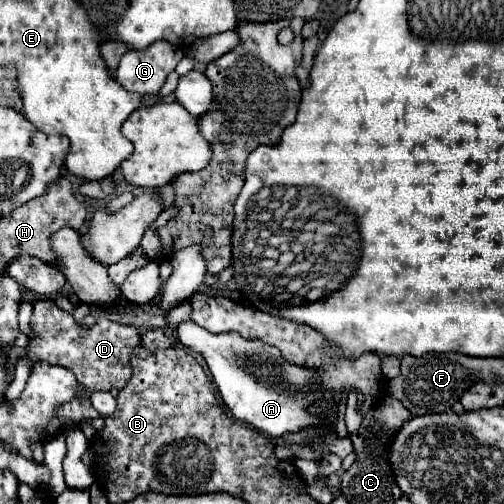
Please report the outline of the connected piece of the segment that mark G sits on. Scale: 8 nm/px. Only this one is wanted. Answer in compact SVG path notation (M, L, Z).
M157 41L145 51L127 51L115 71L115 79L123 89L139 93L141 97L157 95L165 77L177 67L181 57L181 49Z

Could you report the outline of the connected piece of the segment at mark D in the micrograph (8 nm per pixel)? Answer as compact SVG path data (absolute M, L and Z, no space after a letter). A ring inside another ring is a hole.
M53 297L37 299L33 303L31 317L33 339L29 341L29 357L37 361L47 361L51 365L67 367L75 373L77 381L87 387L89 393L109 391L111 387L123 389L129 381L129 353L141 345L139 329L133 325L115 323L109 319L97 319L93 327L81 327L75 323L73 315L59 309Z

